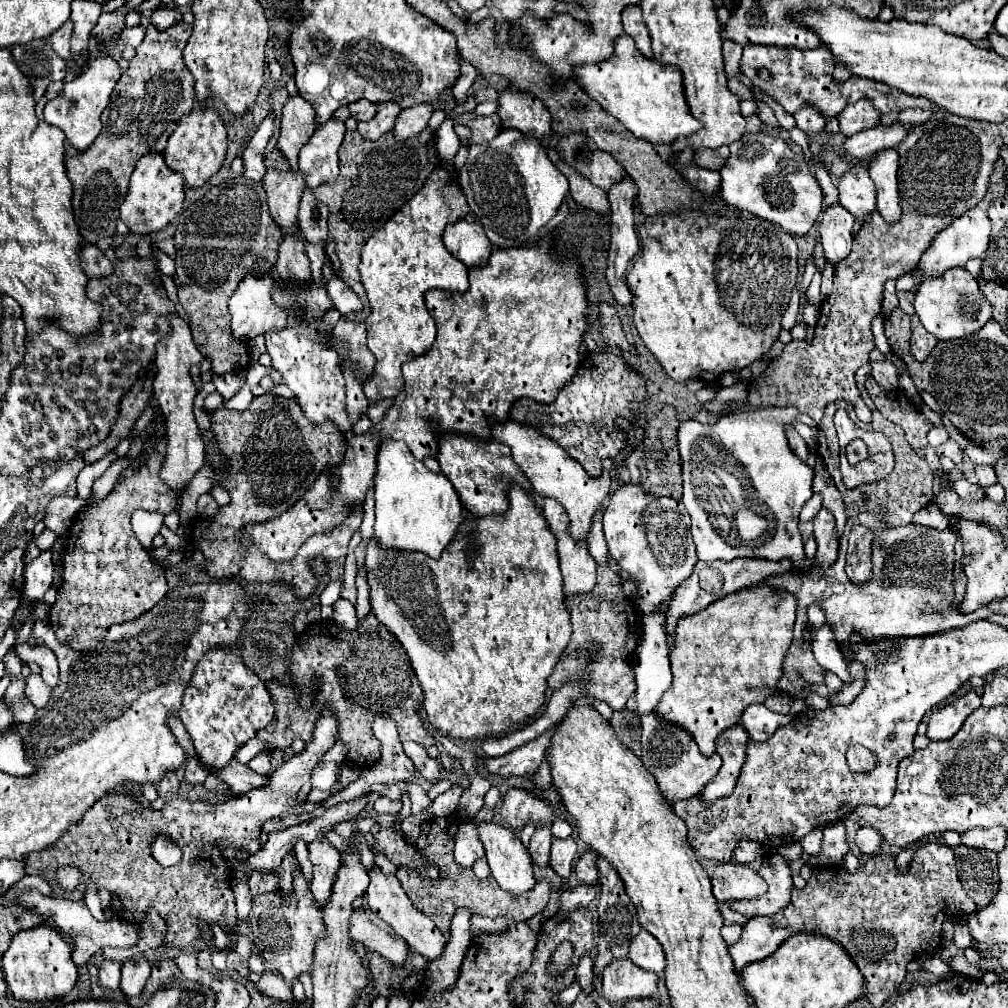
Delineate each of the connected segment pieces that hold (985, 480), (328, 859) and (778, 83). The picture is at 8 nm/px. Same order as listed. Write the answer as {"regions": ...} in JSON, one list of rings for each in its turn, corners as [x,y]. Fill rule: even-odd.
{"regions":[[[[980,465],[975,468],[978,484],[982,488],[998,483],[994,467],[992,465]]],[[[322,838],[322,840],[312,840],[308,844],[308,858],[314,868],[310,890],[322,908],[326,904],[326,896],[330,896],[332,892],[332,884],[340,868],[340,852],[328,842],[328,838]]],[[[744,46],[744,56],[740,62],[740,70],[752,80],[754,88],[760,88],[764,94],[768,94],[770,98],[774,98],[788,114],[794,114],[798,108],[802,108],[804,104],[812,104],[816,106],[824,116],[838,116],[848,104],[854,104],[860,98],[868,98],[872,100],[874,108],[880,114],[888,114],[888,112],[902,112],[906,108],[920,108],[920,110],[934,110],[944,114],[942,108],[938,108],[936,104],[932,104],[926,98],[914,98],[910,94],[904,94],[900,90],[892,90],[886,84],[874,82],[874,80],[866,80],[866,78],[848,78],[842,84],[836,84],[832,80],[832,70],[834,70],[834,62],[830,52],[826,52],[826,48],[814,48],[814,50],[800,50],[794,47],[779,46]],[[760,70],[768,70],[772,80],[764,82],[758,78]]]]}

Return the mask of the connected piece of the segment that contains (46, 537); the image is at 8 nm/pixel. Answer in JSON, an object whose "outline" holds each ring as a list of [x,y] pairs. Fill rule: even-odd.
{"outline":[[[46,528],[39,536],[35,537],[34,542],[40,550],[48,550],[52,544],[57,539],[57,535],[52,532],[50,529]]]}

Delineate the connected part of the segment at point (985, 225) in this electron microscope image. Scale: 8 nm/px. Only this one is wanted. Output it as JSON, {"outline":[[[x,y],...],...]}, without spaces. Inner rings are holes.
{"outline":[[[972,208],[970,212],[966,212],[966,216],[960,216],[954,224],[950,224],[950,228],[946,228],[946,232],[940,232],[930,248],[922,254],[920,260],[920,268],[924,270],[924,278],[928,276],[936,276],[942,274],[954,266],[962,266],[966,260],[970,258],[980,258],[984,256],[986,248],[988,248],[988,238],[990,238],[990,218],[982,208]]]}

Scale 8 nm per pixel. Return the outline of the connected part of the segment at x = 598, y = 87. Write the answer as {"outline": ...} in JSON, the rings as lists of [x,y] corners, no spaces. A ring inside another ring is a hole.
{"outline":[[[628,34],[618,36],[610,60],[598,64],[584,64],[574,68],[574,80],[590,98],[594,98],[606,112],[620,120],[634,136],[646,138],[652,144],[672,144],[680,136],[690,136],[702,126],[688,110],[684,100],[682,72],[676,66],[660,64],[638,52]]]}

